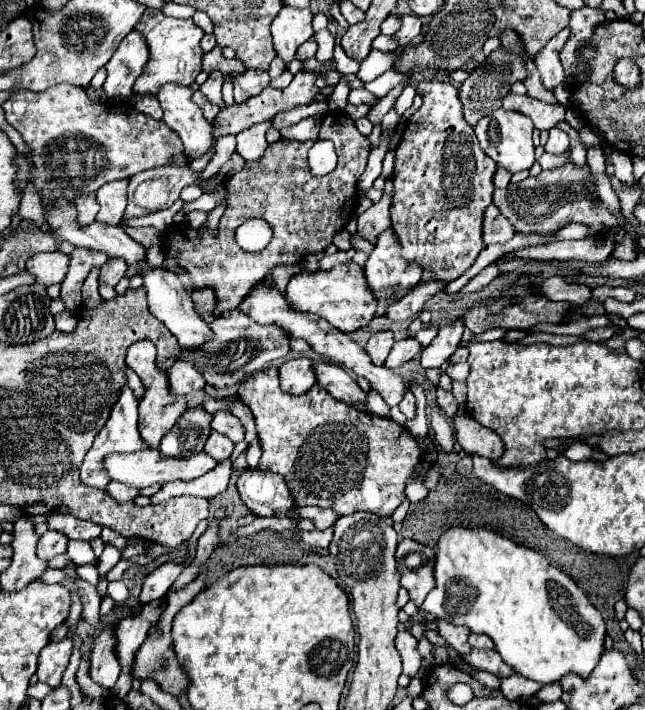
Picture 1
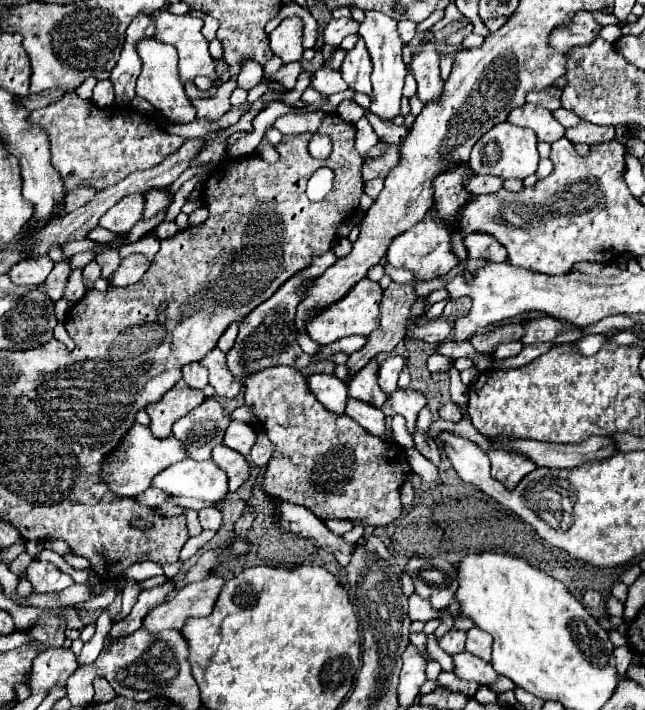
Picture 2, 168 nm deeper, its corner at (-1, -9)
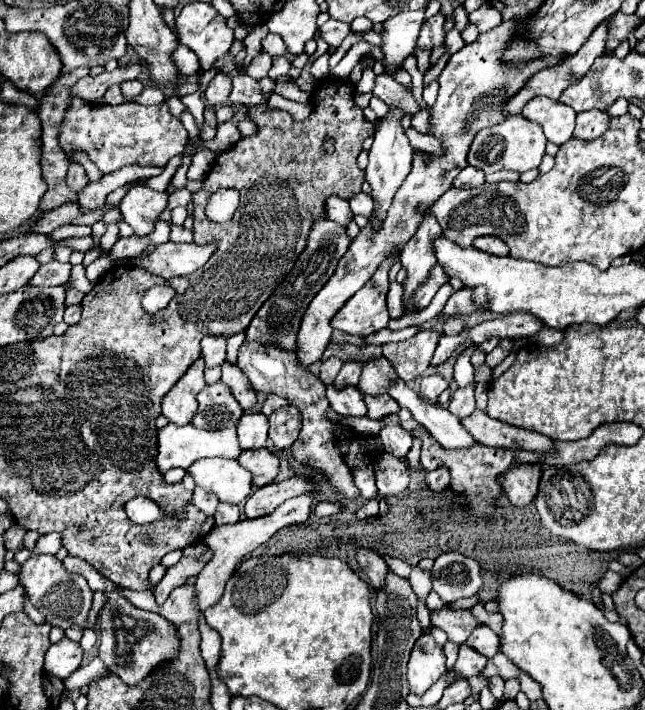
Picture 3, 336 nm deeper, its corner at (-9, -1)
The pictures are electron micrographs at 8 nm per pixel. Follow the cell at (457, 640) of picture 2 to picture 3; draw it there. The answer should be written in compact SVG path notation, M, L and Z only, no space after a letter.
M450 604L438 610L430 610L430 622L444 630L448 634L448 640L454 644L464 644L474 626L480 626L480 622L472 616L470 610L456 610Z

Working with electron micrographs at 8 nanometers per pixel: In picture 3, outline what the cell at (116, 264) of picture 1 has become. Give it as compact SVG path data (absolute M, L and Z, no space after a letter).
M166 242L156 246L156 250L148 256L134 258L134 266L142 266L144 270L162 276L166 280L174 276L186 276L192 274L194 270L202 268L208 258L214 254L216 244L176 244L176 242Z

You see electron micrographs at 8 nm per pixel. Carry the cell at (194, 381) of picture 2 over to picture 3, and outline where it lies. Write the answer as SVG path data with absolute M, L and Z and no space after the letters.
M206 336L202 340L202 356L206 360L206 366L220 366L226 356L226 340L228 336Z

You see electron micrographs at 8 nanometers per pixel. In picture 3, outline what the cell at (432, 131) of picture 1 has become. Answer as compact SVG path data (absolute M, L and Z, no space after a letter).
M438 12L422 24L418 46L432 50L432 48L442 46L442 44L444 44L444 16Z

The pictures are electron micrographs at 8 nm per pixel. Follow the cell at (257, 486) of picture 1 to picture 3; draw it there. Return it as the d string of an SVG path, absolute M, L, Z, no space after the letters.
M360 548L356 552L356 560L362 568L362 572L368 576L370 584L376 588L376 590L382 590L386 586L386 574L390 572L388 564L384 562L384 558L380 558L378 554L374 554L372 550L368 548Z

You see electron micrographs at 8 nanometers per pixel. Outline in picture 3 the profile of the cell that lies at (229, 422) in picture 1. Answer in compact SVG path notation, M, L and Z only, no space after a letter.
M246 412L238 424L238 440L244 450L260 450L260 448L248 448L246 442L264 442L268 440L268 418L264 414Z

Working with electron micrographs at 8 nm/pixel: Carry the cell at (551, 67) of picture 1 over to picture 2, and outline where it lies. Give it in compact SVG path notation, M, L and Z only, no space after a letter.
M554 110L552 116L554 116L564 128L572 128L572 126L576 126L576 124L582 122L580 118L576 118L576 114L570 114L568 110Z

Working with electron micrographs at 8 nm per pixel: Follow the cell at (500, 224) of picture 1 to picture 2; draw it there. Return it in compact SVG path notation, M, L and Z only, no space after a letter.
M468 234L464 244L470 258L484 258L490 262L504 262L508 258L506 248L490 234Z

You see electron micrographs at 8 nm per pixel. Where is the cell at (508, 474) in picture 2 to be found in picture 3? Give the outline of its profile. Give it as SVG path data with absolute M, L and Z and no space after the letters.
M514 466L508 470L508 474L502 476L500 484L510 498L510 502L518 508L530 506L540 482L542 470L538 466Z

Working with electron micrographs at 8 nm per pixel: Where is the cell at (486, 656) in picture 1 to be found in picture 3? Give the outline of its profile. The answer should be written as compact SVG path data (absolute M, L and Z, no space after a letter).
M460 646L460 654L458 660L452 666L452 672L458 678L470 678L470 676L478 676L486 666L486 658L482 658L482 654L474 652L470 646Z

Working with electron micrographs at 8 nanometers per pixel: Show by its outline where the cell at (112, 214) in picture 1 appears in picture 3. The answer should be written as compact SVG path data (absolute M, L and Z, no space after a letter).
M134 186L120 202L120 212L124 220L134 228L138 236L148 236L168 206L168 194L156 192L148 186Z

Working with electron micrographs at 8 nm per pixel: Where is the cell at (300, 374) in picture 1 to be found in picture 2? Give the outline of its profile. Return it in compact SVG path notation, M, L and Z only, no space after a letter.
M310 374L306 376L310 392L332 412L344 414L346 406L346 396L348 396L348 386L340 382L336 376L328 374Z

